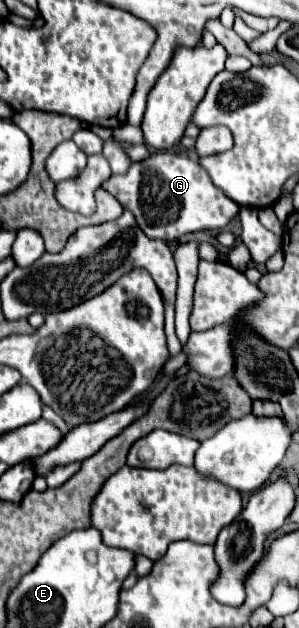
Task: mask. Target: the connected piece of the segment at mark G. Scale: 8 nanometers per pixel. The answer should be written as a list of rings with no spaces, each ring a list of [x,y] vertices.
[[[157,152],[147,156],[141,162],[131,162],[131,168],[127,170],[127,174],[111,174],[103,184],[103,190],[107,190],[109,194],[113,194],[119,204],[129,210],[135,220],[137,226],[149,236],[149,238],[159,238],[159,240],[177,240],[183,234],[189,232],[197,232],[197,230],[213,230],[213,228],[223,228],[227,226],[237,214],[239,214],[239,204],[235,204],[233,200],[229,200],[209,178],[209,174],[193,160],[181,156],[181,154],[173,154],[173,152]]]

